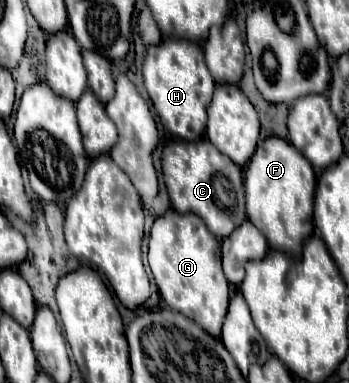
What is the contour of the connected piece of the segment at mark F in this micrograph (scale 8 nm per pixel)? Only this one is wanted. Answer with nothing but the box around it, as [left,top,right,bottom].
[244,136,316,258]

